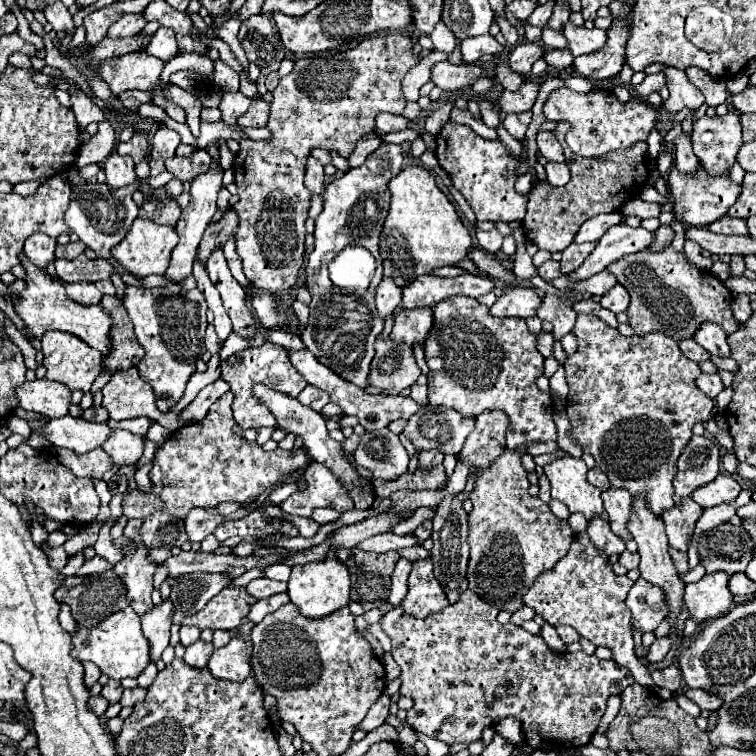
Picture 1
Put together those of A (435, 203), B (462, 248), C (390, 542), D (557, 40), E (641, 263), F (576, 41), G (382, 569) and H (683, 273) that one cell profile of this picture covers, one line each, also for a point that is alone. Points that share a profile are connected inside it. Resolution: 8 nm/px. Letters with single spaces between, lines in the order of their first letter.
A B
C
D
E H
F
G

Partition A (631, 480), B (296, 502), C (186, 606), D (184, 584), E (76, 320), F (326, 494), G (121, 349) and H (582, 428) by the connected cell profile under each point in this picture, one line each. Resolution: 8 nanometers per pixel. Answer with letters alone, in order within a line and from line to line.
A H
B F
C D
E
G

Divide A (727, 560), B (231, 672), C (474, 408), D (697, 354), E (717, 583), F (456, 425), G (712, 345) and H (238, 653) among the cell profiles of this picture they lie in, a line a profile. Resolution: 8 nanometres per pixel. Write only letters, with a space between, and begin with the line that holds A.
A
B H
C
D
E
F
G

